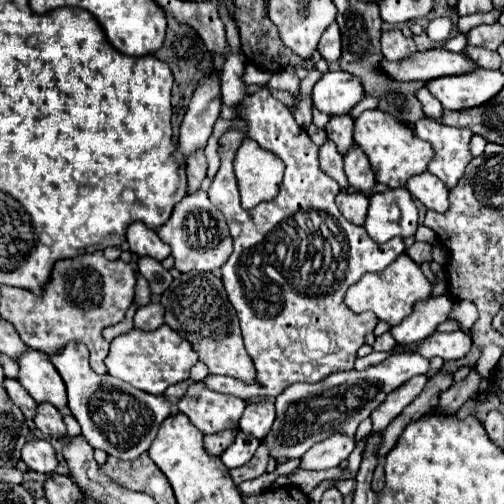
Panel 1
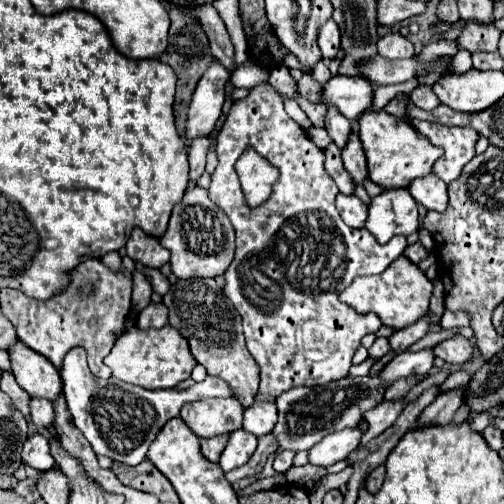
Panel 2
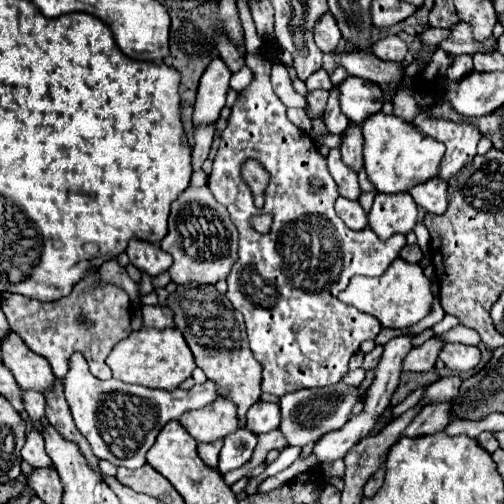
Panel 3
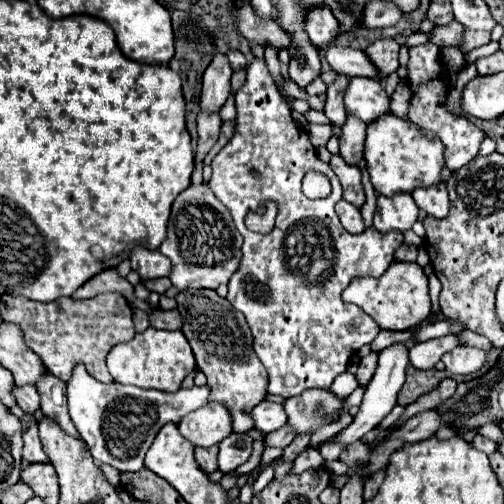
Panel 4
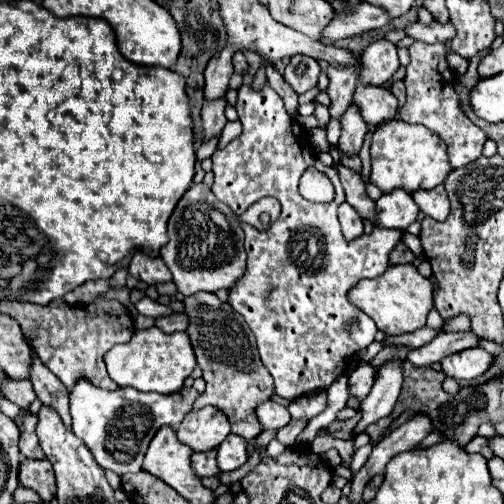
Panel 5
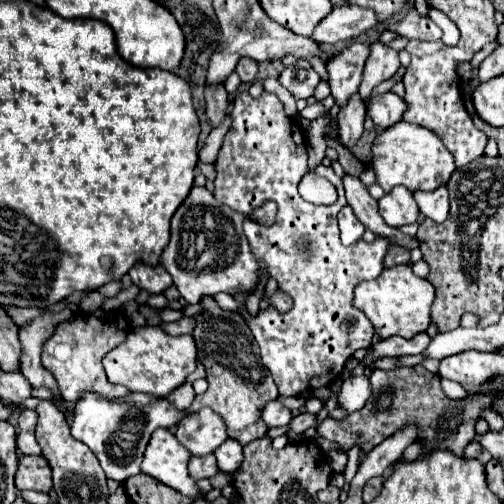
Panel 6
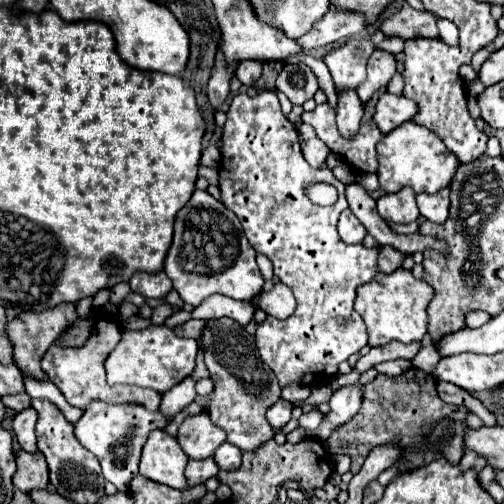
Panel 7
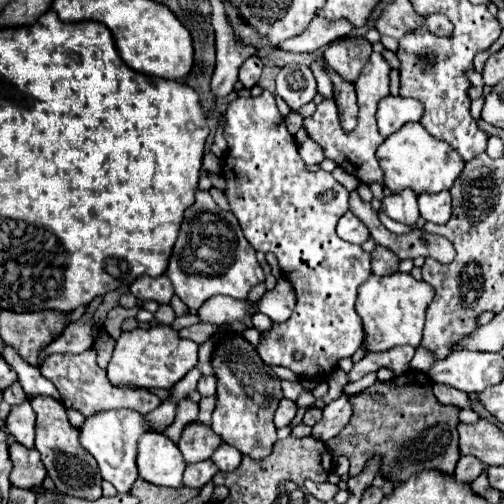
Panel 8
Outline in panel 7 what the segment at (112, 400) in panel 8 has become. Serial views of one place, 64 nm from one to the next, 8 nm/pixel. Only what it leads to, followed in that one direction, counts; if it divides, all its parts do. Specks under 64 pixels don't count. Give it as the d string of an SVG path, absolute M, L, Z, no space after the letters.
M100 316L96 320L96 326L92 330L90 340L82 346L82 348L60 348L58 340L52 344L52 348L44 354L42 358L42 370L46 372L46 376L58 386L58 390L64 394L64 398L68 400L68 404L76 406L76 408L86 408L92 400L104 400L108 404L126 404L126 402L134 402L134 404L144 404L144 408L156 410L160 406L160 394L154 390L146 390L146 388L126 388L126 386L110 386L106 382L106 370L104 370L104 356L108 356L116 344L122 338L122 328L118 322L114 322L108 316Z

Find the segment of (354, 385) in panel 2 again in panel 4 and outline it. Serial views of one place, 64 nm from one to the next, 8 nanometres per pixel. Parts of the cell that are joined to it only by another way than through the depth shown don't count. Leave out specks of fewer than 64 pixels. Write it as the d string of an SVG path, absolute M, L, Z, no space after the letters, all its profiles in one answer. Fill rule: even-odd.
M446 334L428 342L416 344L408 352L410 364L414 364L418 370L428 370L432 368L446 352L452 352L452 348L462 346L462 340L456 334ZM314 388L314 390L302 392L300 396L288 398L284 402L284 408L288 414L288 424L296 428L296 434L304 434L308 430L316 432L320 426L330 424L326 416L334 412L340 414L344 408L344 402L340 402L330 390Z

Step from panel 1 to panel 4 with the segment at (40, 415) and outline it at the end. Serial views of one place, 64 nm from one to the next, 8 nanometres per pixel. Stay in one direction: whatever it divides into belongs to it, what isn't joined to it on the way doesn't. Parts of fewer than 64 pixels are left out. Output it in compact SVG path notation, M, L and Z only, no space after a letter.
M32 384L14 386L12 396L16 398L16 404L28 414L32 414L36 408L40 408L40 396L38 396L38 392L36 392L36 388Z

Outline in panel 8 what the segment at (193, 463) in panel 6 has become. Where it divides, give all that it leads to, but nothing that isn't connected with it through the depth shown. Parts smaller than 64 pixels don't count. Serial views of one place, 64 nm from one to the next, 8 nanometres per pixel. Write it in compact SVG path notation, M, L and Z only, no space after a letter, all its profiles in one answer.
M204 460L204 462L198 462L198 464L188 464L186 472L184 472L184 486L200 490L204 484L208 484L212 480L212 476L216 472L218 472L218 468L212 460Z

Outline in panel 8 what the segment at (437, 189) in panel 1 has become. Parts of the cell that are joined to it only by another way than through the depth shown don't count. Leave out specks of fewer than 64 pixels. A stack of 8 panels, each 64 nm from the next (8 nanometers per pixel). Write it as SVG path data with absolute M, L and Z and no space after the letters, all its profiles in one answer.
M438 192L438 194L420 194L418 196L418 206L420 206L420 216L426 222L434 224L446 224L452 214L452 202L450 202L450 192Z

